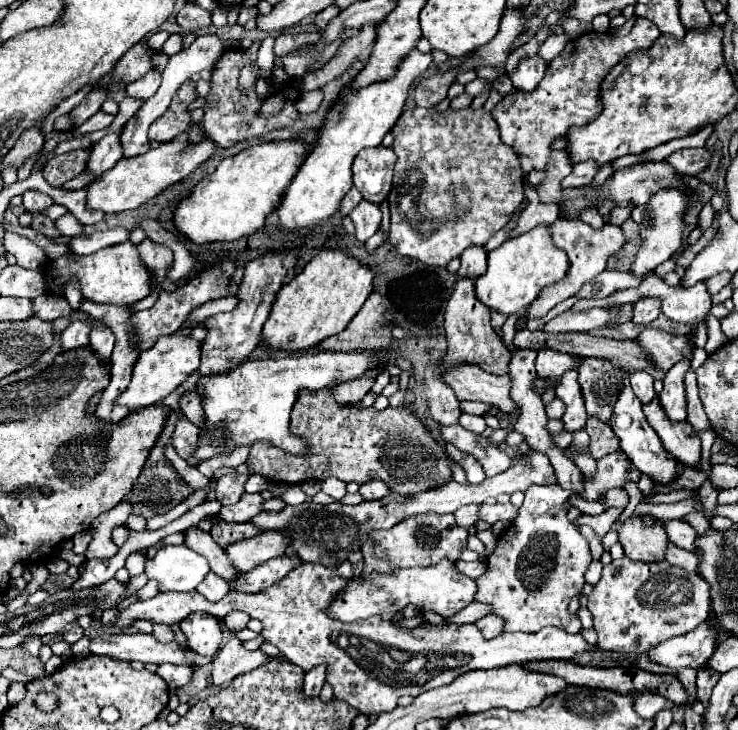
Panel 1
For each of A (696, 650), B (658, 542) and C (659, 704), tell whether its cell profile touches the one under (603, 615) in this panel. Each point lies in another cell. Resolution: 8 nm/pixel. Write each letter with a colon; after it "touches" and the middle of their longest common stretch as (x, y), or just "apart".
A: touches (677, 635)
B: touches (642, 561)
C: apart

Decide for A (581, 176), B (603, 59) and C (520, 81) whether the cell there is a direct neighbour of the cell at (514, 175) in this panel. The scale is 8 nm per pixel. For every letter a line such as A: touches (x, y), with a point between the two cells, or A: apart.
A: apart
B: touches (500, 136)
C: apart

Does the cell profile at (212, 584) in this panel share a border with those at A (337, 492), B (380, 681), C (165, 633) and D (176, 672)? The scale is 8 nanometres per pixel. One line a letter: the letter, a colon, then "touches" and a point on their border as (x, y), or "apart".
A: apart
B: touches (210, 600)
C: apart
D: apart

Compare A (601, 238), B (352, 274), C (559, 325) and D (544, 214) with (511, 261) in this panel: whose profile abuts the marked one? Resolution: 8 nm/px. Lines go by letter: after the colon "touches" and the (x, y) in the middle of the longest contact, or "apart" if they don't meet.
A: touches (567, 269)
B: apart
C: apart
D: touches (532, 228)

